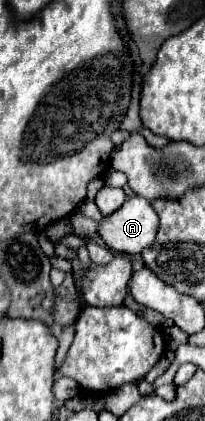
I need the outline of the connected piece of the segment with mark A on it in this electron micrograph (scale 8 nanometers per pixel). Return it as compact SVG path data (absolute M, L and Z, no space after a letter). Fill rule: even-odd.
M130 197L108 217L102 217L98 235L102 241L120 253L140 253L154 243L158 231L158 215L144 197Z

